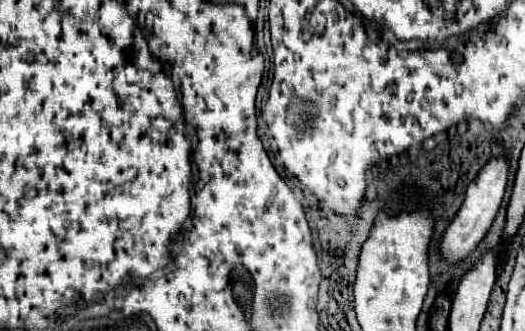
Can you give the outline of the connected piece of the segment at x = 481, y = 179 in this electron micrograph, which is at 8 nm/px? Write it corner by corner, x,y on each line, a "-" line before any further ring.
493,155
483,165
477,179
471,181
471,185
467,187
467,193
465,193
465,201
463,201
457,217
453,219
453,223
447,227
443,241
441,241
441,253
449,263
457,263
459,259
467,257
475,249
475,245
485,237
485,233
489,231
489,227
499,211
499,205
501,205
501,199
505,193
505,185
507,185
507,177
509,177
509,157

